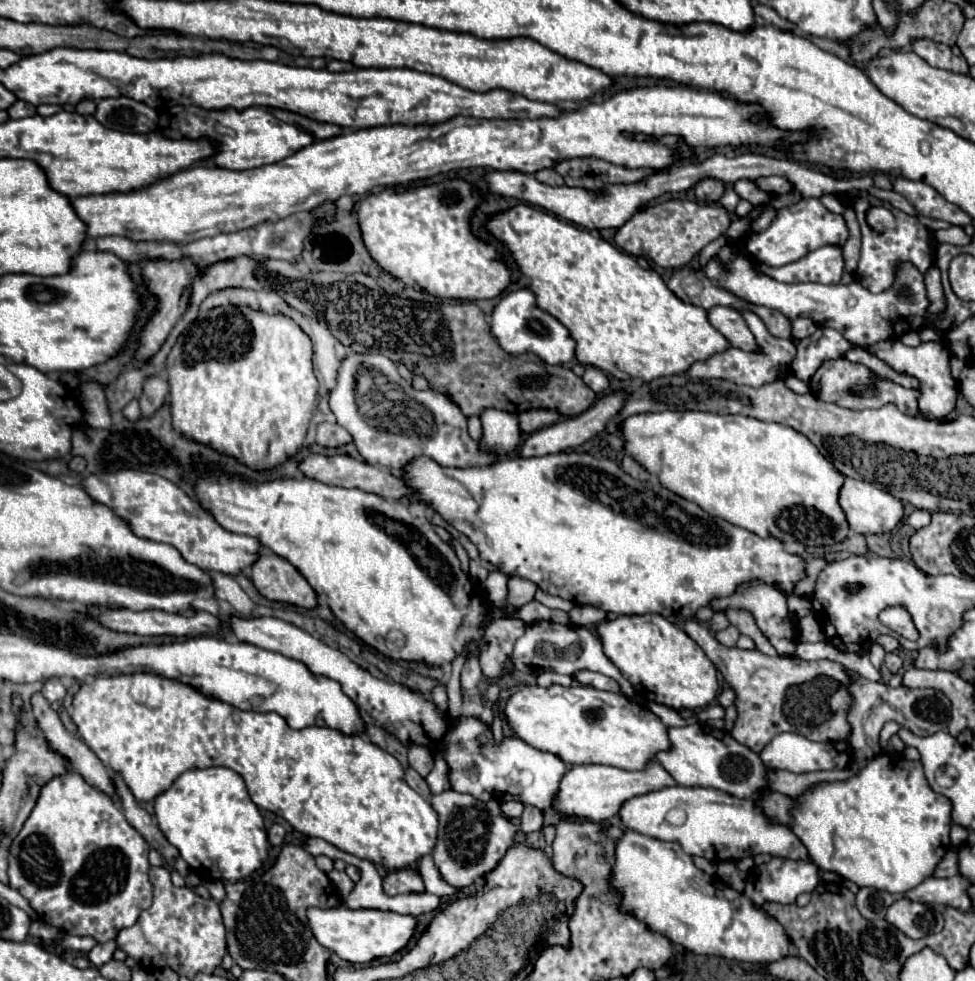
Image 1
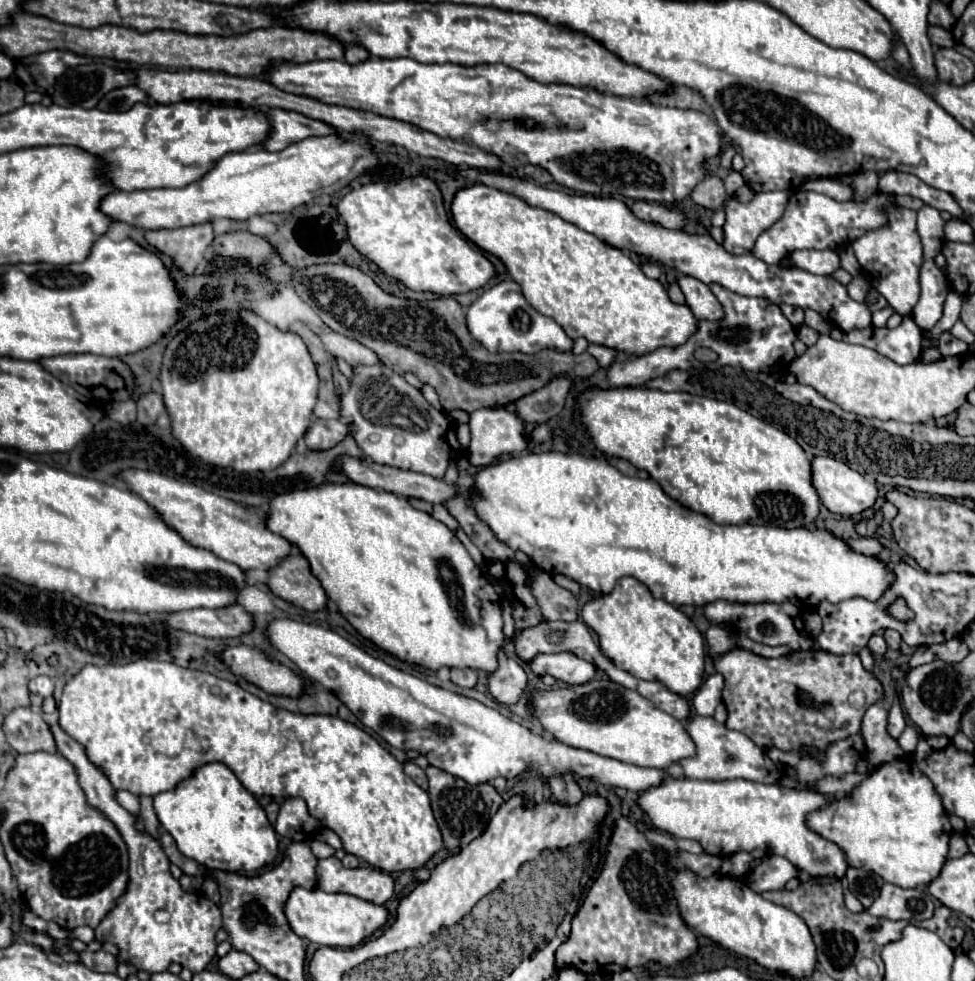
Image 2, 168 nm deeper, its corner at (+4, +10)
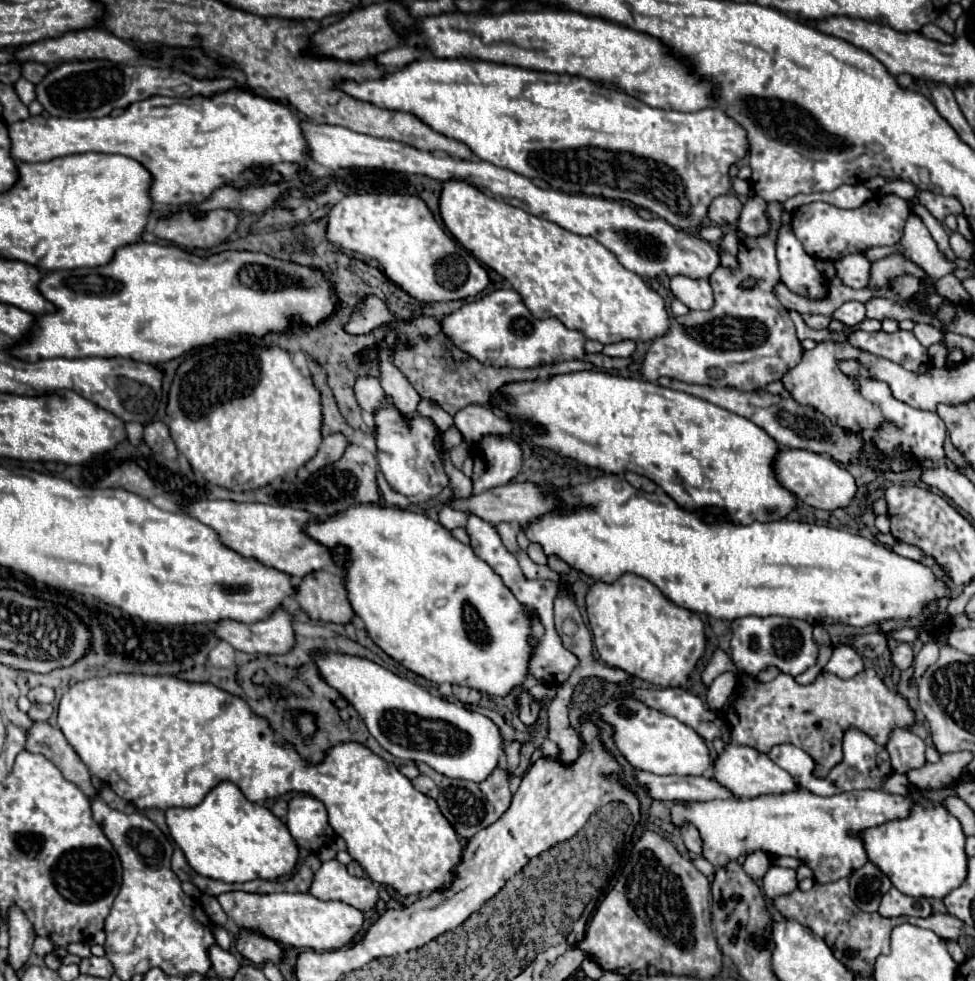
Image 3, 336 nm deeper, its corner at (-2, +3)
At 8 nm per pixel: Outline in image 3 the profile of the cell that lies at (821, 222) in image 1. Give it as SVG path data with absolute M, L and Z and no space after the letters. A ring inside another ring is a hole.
M879 194L871 200L867 200L863 206L855 208L855 210L841 210L841 208L831 206L827 202L805 204L805 206L801 206L793 212L791 228L793 228L797 240L803 244L803 248L809 256L817 256L819 260L835 262L835 260L841 260L847 254L865 252L867 248L873 248L873 246L893 246L903 236L903 226L907 222L907 216L909 216L909 206L907 206L905 200L901 200L895 194Z

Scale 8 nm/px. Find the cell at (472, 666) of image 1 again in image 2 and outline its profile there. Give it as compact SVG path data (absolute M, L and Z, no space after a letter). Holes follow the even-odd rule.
M451 669L451 681L459 687L475 687L477 685L477 671L475 669Z

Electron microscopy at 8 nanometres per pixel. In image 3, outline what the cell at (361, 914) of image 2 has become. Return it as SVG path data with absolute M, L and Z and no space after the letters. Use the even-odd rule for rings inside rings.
M227 892L217 896L225 914L241 930L259 930L269 938L293 948L311 948L311 950L339 950L351 944L357 934L363 930L363 914L349 904L329 900L323 902L311 894L301 892L279 892L279 894L245 894L245 892Z

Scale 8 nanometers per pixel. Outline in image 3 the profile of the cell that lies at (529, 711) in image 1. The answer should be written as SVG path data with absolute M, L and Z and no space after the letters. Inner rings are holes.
M615 698L597 708L597 718L613 726L613 742L635 770L651 774L701 776L711 768L711 756L705 740L673 716L653 710L637 698Z

